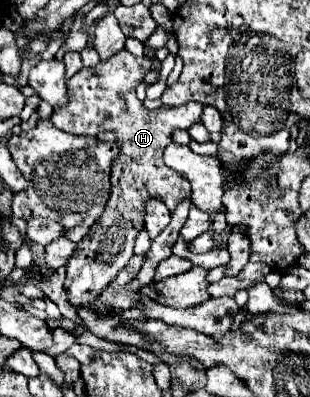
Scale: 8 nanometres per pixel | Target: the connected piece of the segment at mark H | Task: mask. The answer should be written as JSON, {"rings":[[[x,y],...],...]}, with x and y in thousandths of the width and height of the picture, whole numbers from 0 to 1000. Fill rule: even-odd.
{"rings":[[[390,126],[371,136],[371,146],[355,146],[345,156],[319,156],[306,171],[268,171],[255,186],[229,191],[216,207],[216,232],[223,232],[223,262],[210,272],[177,272],[165,307],[203,327],[203,332],[229,332],[229,338],[319,338],[319,332],[371,332],[384,343],[377,363],[390,373],[384,398],[371,403],[365,423],[358,423],[358,504],[345,509],[345,524],[326,544],[326,554],[313,554],[287,584],[274,589],[274,599],[261,610],[248,610],[248,625],[235,635],[235,645],[216,660],[216,700],[210,700],[210,736],[223,746],[223,761],[235,771],[268,771],[281,766],[281,756],[300,756],[326,725],[339,725],[358,705],[371,705],[377,685],[416,660],[416,650],[429,645],[429,610],[435,594],[448,589],[448,579],[461,579],[461,504],[474,504],[474,494],[513,494],[545,529],[565,529],[577,509],[603,504],[616,494],[616,469],[603,463],[603,453],[590,453],[590,443],[577,443],[571,433],[539,428],[539,418],[526,413],[526,378],[532,368],[552,358],[552,332],[571,322],[610,322],[623,312],[648,310],[648,282],[655,282],[655,262],[623,262],[603,257],[574,270],[548,270],[526,264],[506,277],[481,277],[461,267],[461,257],[435,242],[435,222],[455,212],[468,181],[487,171],[487,156],[468,141],[429,141],[416,126]]]}

